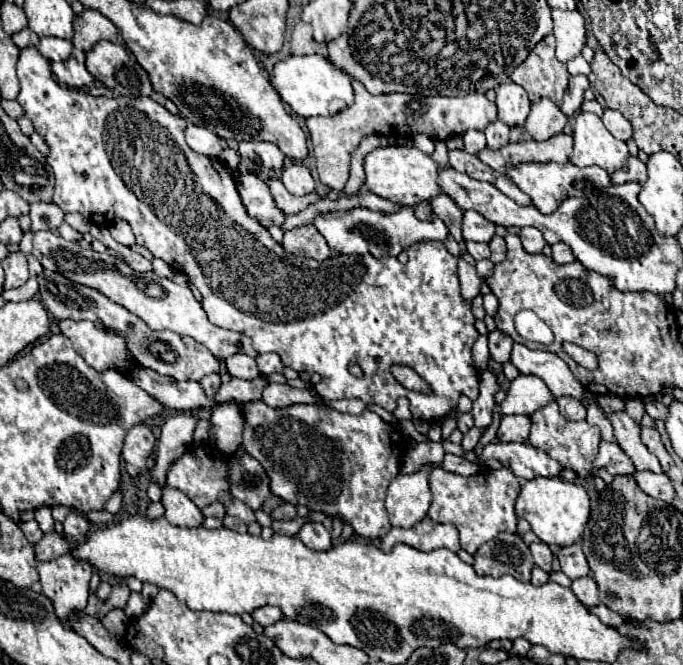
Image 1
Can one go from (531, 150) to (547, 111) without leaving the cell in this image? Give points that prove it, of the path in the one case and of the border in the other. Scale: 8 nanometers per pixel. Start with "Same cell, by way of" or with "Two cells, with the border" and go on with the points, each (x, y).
Two cells, with the border (531, 139), (545, 141), (551, 138), (551, 136), (555, 136), (555, 134), (560, 134), (561, 132), (564, 132)

